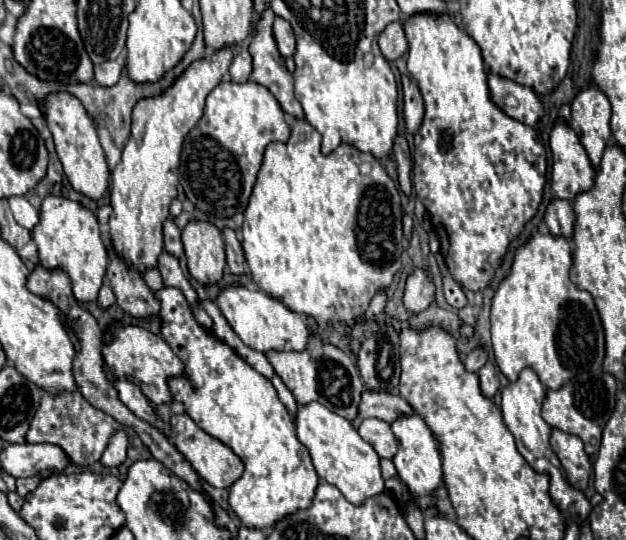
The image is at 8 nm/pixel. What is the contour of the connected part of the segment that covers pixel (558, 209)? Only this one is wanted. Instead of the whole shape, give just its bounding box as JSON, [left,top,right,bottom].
[545,198,575,238]

